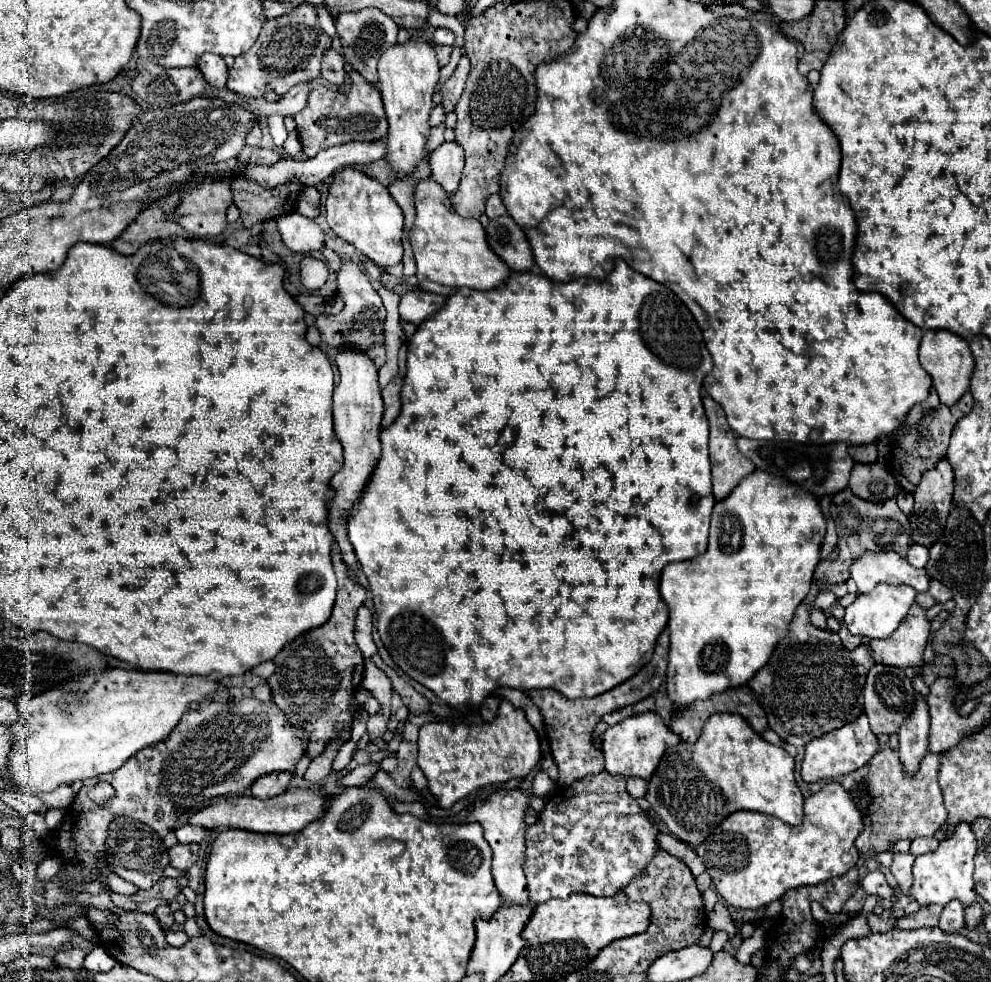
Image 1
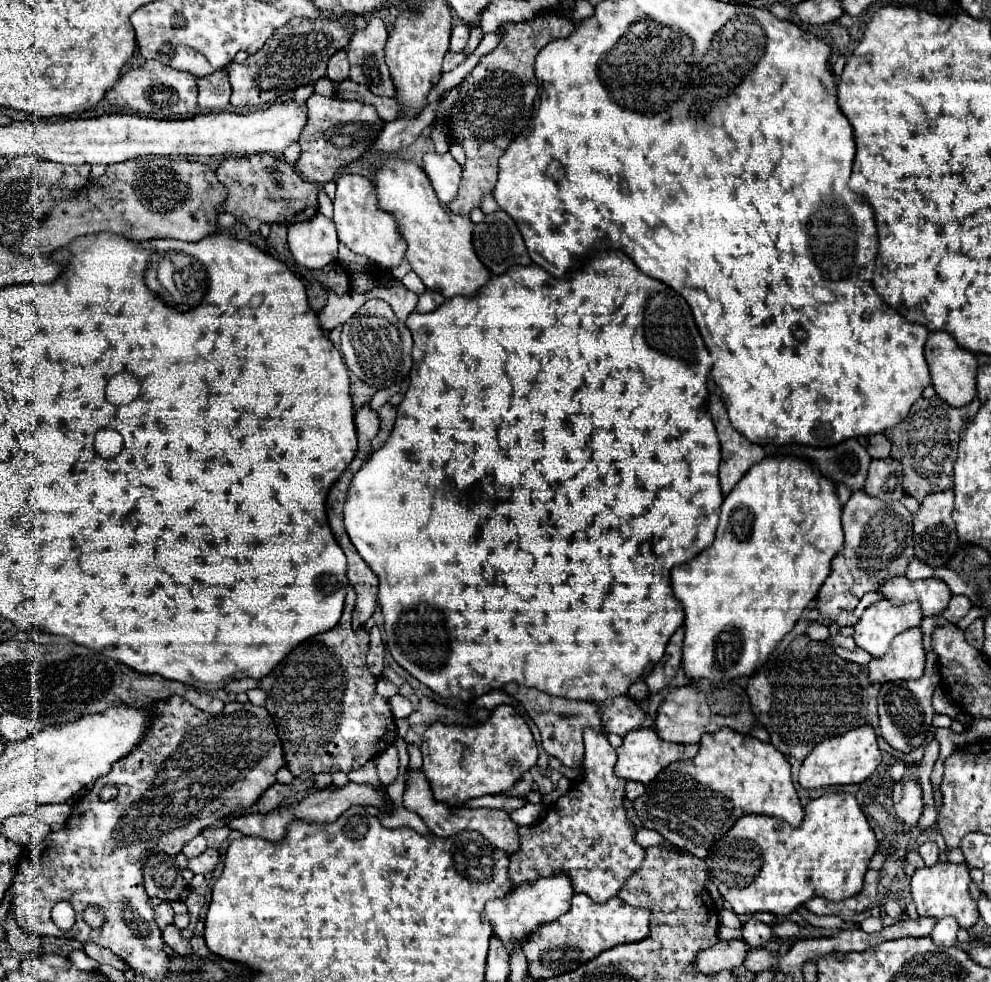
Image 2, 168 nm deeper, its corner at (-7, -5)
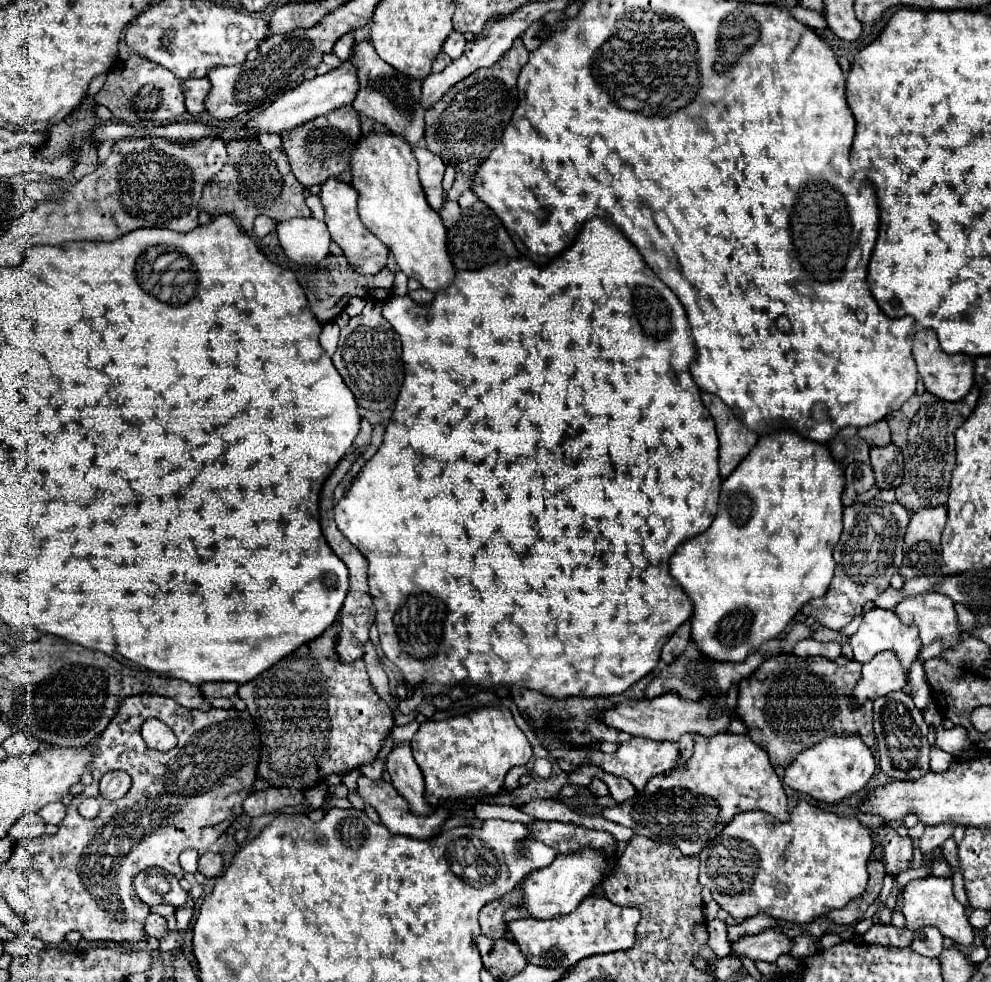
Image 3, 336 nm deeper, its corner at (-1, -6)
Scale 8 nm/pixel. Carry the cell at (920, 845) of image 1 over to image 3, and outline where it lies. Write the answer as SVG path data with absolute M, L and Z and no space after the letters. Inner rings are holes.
M926 827L922 839L920 839L920 851L924 855L932 855L936 849L944 845L948 837L952 837L954 827Z

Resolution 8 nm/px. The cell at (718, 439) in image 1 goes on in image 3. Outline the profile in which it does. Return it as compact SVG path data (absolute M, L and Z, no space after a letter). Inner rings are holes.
M702 393L702 403L716 423L716 433L720 439L720 477L726 479L756 447L758 435L742 427L740 421L732 415L732 409L724 407L722 399L716 399L716 395Z

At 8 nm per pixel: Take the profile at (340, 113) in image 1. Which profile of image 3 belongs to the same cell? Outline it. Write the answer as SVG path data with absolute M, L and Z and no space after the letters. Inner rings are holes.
M344 105L344 107L340 107L328 115L316 117L308 123L288 131L288 135L282 135L282 149L288 155L294 177L304 187L322 185L330 177L350 183L352 181L350 157L356 151L360 137L362 137L360 113L352 105Z

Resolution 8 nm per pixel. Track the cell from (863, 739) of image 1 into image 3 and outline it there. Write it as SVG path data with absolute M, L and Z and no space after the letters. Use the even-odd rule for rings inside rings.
M856 733L854 735L836 735L836 737L822 739L820 745L810 747L808 751L802 751L790 763L790 767L786 767L784 783L818 801L834 803L834 801L840 801L844 797L858 793L862 787L866 787L866 783L874 775L874 769L876 769L874 755L872 755L870 747L864 745L860 735L856 735Z

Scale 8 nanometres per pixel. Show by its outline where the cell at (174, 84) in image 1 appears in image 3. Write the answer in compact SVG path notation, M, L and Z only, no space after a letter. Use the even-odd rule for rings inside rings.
M132 55L128 61L118 61L112 67L104 87L96 93L96 103L108 107L118 121L128 125L166 125L178 121L186 113L184 93L174 73L138 55Z

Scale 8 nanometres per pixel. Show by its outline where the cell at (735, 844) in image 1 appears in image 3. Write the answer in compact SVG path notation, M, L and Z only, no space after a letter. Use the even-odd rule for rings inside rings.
M800 801L790 815L790 821L782 823L774 815L756 811L740 813L724 827L724 831L704 847L700 857L700 885L710 889L714 901L742 921L756 913L766 913L780 921L806 923L830 909L840 909L852 899L860 897L868 883L866 865L872 853L870 829L862 825L854 815L840 815L824 811L812 803Z

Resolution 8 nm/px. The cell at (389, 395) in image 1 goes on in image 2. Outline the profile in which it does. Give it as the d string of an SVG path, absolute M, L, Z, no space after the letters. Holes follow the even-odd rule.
M388 404L382 406L378 410L378 418L380 418L380 432L374 438L374 442L372 442L372 452L376 452L388 440L388 436L392 432L392 426L394 426L394 420L396 420L396 408L392 408Z

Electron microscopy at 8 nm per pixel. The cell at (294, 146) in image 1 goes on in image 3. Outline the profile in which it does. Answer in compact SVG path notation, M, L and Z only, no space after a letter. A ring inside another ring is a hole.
M260 135L260 143L266 151L282 151L282 139L278 135Z

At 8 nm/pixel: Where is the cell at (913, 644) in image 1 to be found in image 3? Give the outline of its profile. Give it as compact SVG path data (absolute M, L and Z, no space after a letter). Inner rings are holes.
M880 651L872 661L862 665L862 677L854 687L858 703L888 695L890 691L902 689L908 681L902 661L894 651Z

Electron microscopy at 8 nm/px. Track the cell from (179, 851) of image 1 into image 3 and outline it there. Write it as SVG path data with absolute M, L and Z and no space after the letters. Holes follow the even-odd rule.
M204 853L200 855L198 859L198 871L204 875L204 877L218 877L222 873L222 857L218 853Z

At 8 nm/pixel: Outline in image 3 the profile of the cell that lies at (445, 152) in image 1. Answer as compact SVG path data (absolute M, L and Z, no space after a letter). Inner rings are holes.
M414 149L414 157L418 159L418 177L422 183L422 189L426 193L426 199L432 209L440 211L444 203L444 189L442 189L442 177L444 177L444 161L434 155L428 149Z

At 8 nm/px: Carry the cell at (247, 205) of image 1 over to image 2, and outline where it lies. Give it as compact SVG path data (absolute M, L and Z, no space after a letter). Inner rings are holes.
M248 154L242 158L226 158L216 168L218 180L228 188L228 198L218 212L236 216L252 232L258 232L260 224L294 224L310 220L318 214L318 186L304 180L284 158L274 154Z

